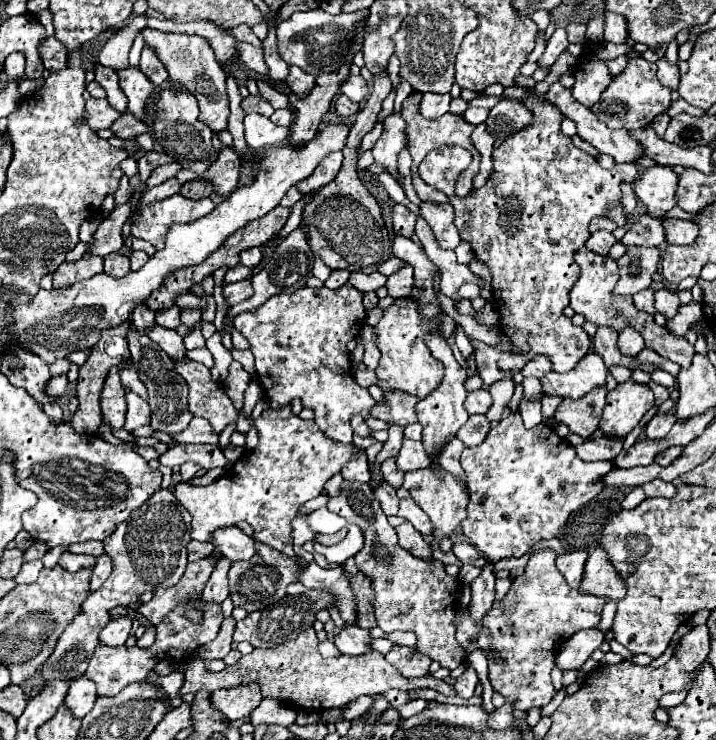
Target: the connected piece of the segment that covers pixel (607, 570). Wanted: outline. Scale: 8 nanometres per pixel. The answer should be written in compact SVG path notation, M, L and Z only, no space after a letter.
M594 548L586 560L584 578L580 584L582 594L594 594L606 600L622 600L626 594L626 586L616 574L614 566L608 562L602 548Z

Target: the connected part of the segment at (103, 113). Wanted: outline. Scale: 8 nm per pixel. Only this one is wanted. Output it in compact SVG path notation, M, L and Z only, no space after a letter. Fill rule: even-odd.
M88 98L86 100L86 108L84 108L84 120L92 130L100 130L100 128L108 128L112 126L112 122L120 116L116 114L116 110L112 110L112 106L108 106L108 100L96 100L96 98Z

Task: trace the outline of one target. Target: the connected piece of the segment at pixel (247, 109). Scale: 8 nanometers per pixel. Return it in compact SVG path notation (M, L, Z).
M248 96L248 98L244 98L242 100L242 110L244 110L244 114L252 114L252 112L258 112L258 114L262 114L262 116L270 116L272 112L274 112L274 108L262 98L262 96Z

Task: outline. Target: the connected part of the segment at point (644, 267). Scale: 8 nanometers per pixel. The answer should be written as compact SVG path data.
M628 248L626 254L618 260L620 280L612 292L620 296L634 296L636 292L648 288L652 284L652 274L658 270L658 262L658 248Z

